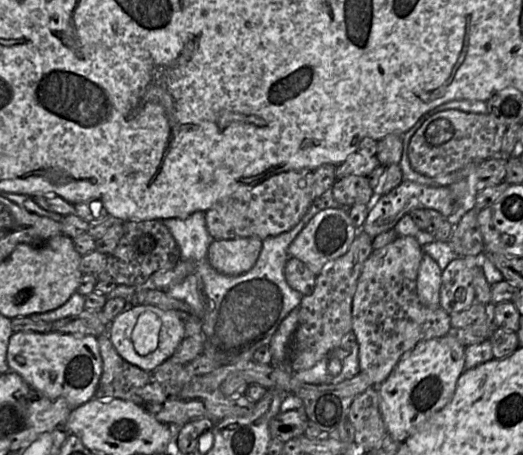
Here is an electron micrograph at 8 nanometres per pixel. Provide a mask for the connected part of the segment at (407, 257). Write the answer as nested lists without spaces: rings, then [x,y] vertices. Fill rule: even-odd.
[[[397,236],[394,241],[387,244],[386,246],[373,250],[372,253],[369,255],[367,260],[365,261],[362,272],[359,276],[357,287],[355,290],[355,294],[353,296],[352,301],[352,330],[351,332],[355,335],[356,341],[358,344],[358,361],[359,361],[359,368],[361,373],[365,373],[370,377],[373,384],[375,386],[379,386],[391,373],[394,369],[398,361],[411,349],[413,349],[417,343],[423,340],[437,338],[445,336],[446,333],[451,329],[450,323],[450,316],[449,314],[444,311],[441,307],[436,309],[429,309],[423,306],[417,297],[417,275],[419,266],[421,263],[421,259],[423,256],[423,251],[421,249],[421,245],[418,241],[412,236]]]

